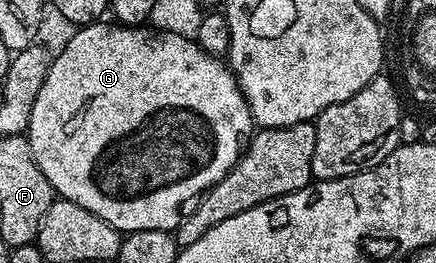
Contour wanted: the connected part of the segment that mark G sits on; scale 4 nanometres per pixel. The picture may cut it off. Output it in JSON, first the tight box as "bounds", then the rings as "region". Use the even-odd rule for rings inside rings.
{"bounds":[28,22,256,234],"region":[[[95,22],[79,27],[75,31],[78,33],[51,59],[48,78],[44,78],[44,86],[40,86],[40,94],[36,94],[36,106],[32,106],[32,118],[28,129],[30,149],[44,178],[48,178],[48,182],[61,199],[76,202],[76,206],[84,206],[84,210],[92,210],[96,218],[104,218],[104,222],[111,224],[117,232],[129,234],[144,230],[160,230],[173,233],[187,205],[197,201],[207,188],[220,182],[220,178],[224,178],[224,174],[232,170],[243,151],[244,141],[255,131],[256,125],[250,107],[242,91],[238,89],[238,80],[235,79],[234,73],[219,57],[208,55],[198,45],[197,39],[151,30],[146,26],[106,23]]]}

